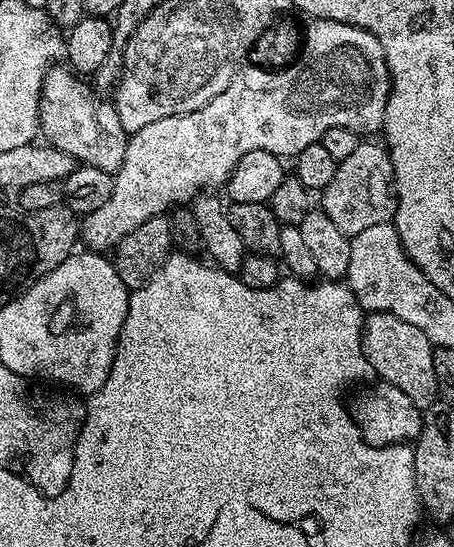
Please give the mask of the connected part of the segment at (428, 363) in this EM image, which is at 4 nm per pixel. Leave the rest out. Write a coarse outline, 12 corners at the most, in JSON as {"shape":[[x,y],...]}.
{"shape":[[369,313],[370,370],[425,410],[438,400],[434,346],[412,323]]}

